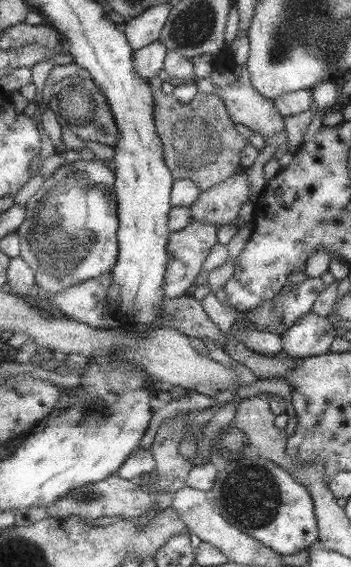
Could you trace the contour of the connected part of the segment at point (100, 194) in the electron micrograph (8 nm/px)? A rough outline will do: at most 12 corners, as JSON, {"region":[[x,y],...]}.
{"region":[[66,162],[26,202],[20,255],[41,295],[111,272],[115,177]]}

